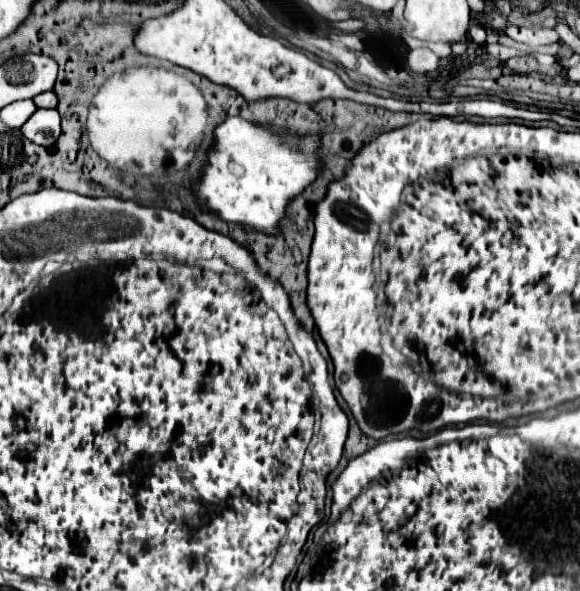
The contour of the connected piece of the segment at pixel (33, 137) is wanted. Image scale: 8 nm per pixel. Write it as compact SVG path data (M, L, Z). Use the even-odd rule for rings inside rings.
M36 110L22 126L24 138L40 146L52 146L60 136L60 116L56 110Z

